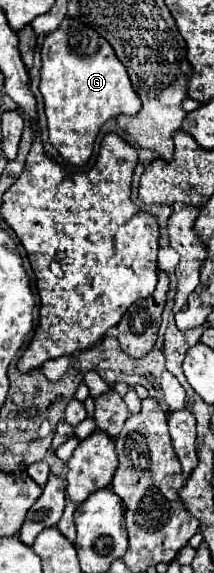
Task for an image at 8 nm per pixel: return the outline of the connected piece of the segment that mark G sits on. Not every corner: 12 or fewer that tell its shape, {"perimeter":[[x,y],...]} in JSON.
{"perimeter":[[65,17],[41,47],[49,141],[71,165],[139,113],[123,63]]}

